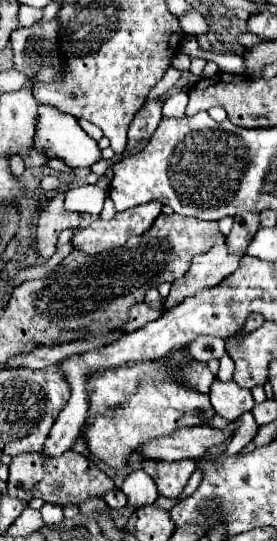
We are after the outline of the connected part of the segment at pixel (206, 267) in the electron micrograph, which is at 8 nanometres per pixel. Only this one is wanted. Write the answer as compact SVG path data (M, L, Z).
M225 243L209 249L203 255L197 255L191 261L191 267L185 273L185 277L177 279L171 285L171 293L165 299L165 309L175 307L183 299L197 295L203 289L219 285L227 275L231 275L239 267L239 261L241 255L229 253Z

